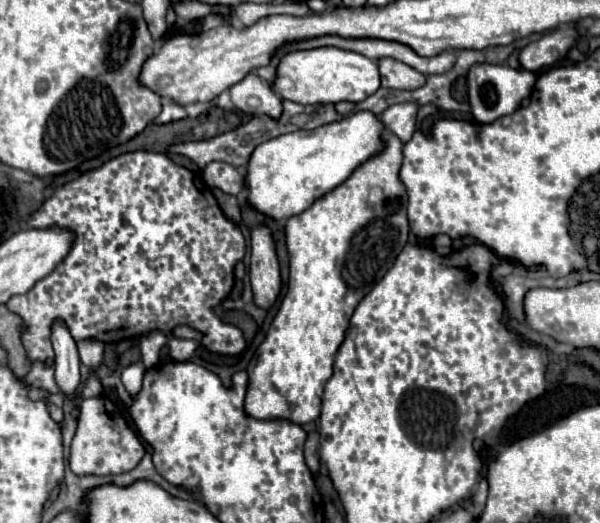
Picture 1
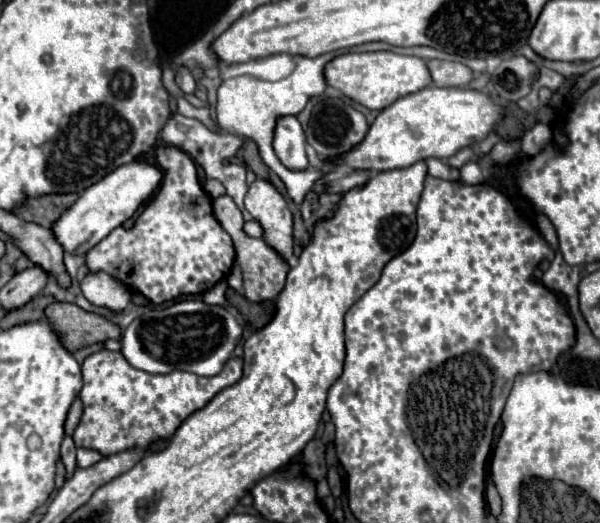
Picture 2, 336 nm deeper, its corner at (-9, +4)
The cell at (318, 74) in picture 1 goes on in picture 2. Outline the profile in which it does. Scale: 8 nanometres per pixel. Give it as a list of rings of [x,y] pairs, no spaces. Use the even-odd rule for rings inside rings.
[[[365,52],[365,54],[341,54],[327,62],[327,84],[343,92],[347,98],[363,104],[369,110],[383,110],[395,100],[419,92],[429,86],[431,72],[425,58],[403,56],[395,52]]]

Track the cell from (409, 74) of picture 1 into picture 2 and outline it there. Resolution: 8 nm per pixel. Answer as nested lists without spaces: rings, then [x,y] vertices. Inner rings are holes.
[[[429,60],[435,86],[467,86],[473,80],[473,70],[461,62]]]

